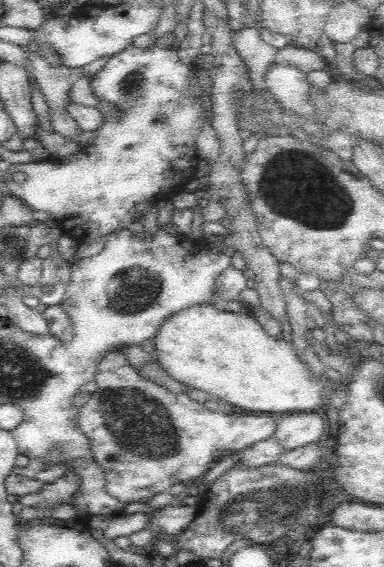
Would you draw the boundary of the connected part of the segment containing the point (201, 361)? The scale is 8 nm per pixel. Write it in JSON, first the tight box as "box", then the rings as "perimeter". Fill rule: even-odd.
{"box":[153,303,327,411],"perimeter":[[[195,303],[188,305],[161,323],[154,337],[153,352],[157,365],[167,375],[181,381],[193,389],[203,389],[209,395],[221,397],[231,405],[245,411],[295,411],[313,410],[322,407],[327,394],[321,382],[311,376],[307,365],[299,359],[291,343],[284,339],[274,339],[247,310],[229,312],[215,303]]]}

